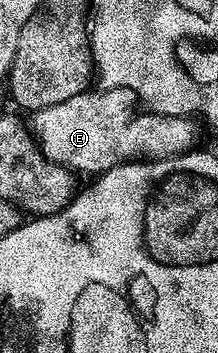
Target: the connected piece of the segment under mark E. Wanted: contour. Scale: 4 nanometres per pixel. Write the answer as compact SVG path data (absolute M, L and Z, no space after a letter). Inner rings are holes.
M101 88L100 93L92 92L79 93L74 99L66 99L66 103L54 103L54 107L38 109L31 114L34 141L40 152L55 165L80 175L99 175L126 161L175 157L193 148L196 129L189 118L167 117L155 111L144 111L141 117L132 117L132 90Z

